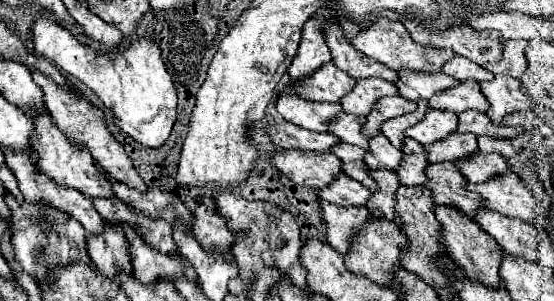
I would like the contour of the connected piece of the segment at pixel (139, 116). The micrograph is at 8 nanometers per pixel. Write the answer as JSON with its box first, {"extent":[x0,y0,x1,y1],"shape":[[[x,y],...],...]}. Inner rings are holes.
{"extent":[33,19,177,147],"shape":[[[37,19],[33,25],[33,35],[35,53],[87,85],[113,113],[115,125],[125,135],[145,147],[161,147],[169,139],[177,117],[177,91],[161,59],[161,51],[153,41],[141,39],[127,51],[103,55],[97,49],[81,45],[65,27],[49,19]]]}

